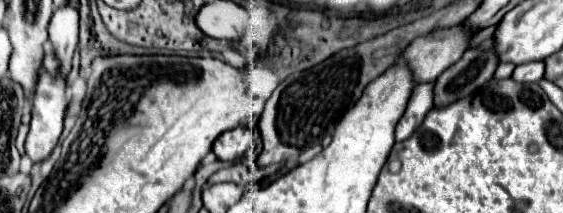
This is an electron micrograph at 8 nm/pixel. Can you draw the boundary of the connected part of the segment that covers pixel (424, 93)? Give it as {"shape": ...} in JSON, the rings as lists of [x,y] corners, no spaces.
{"shape":[[[420,84],[414,88],[406,112],[396,124],[396,142],[410,138],[430,110],[432,110],[432,84]]]}

